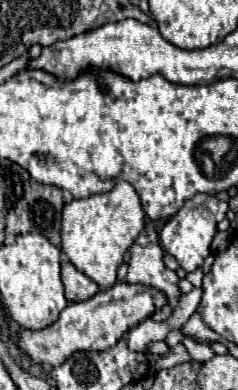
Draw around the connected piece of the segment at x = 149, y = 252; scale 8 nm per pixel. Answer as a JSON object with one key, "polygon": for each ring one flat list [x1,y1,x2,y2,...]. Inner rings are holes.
{"polygon":[[147,224,147,228,137,236,133,246,129,248,129,272,127,272,129,284,145,284,159,288,169,298,169,304,161,308,157,314,153,314,153,320,165,320,179,300,179,276,169,270,163,264,163,250,159,244,157,230]]}

